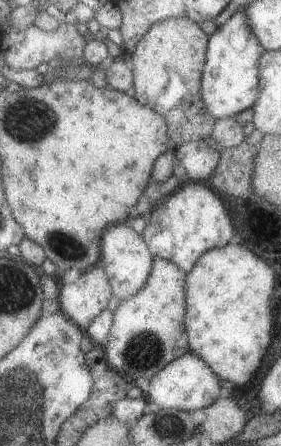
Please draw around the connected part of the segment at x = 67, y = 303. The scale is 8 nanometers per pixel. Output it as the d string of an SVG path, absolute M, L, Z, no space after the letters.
M101 263L83 271L77 282L66 283L59 291L62 312L83 332L107 308L112 296L108 275Z

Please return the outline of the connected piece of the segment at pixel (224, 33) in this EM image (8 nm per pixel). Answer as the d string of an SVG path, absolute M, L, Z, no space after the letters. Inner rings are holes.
M240 7L209 36L201 78L201 95L212 117L231 117L246 108L253 108L259 97L259 60L264 51L265 48L251 29L246 7Z

